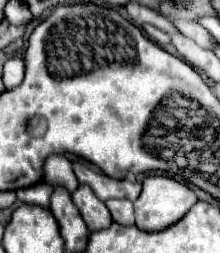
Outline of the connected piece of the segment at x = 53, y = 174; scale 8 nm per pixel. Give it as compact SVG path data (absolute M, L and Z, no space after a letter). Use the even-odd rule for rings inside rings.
M51 155L45 161L45 181L57 187L65 187L67 191L75 191L75 187L79 187L75 173L73 173L73 163L63 157L63 155Z

